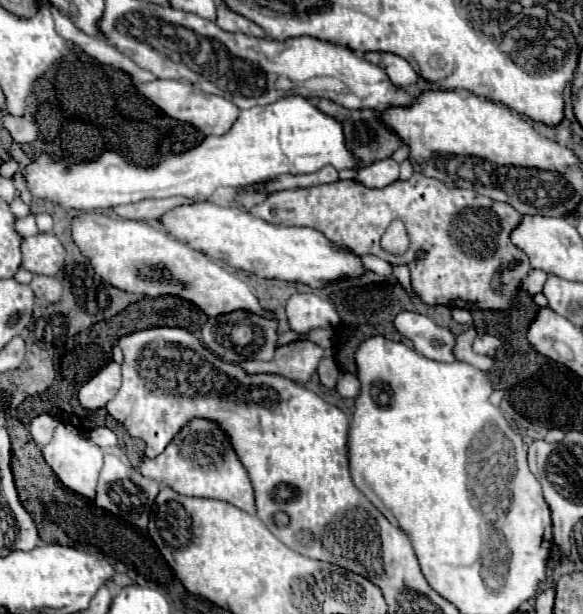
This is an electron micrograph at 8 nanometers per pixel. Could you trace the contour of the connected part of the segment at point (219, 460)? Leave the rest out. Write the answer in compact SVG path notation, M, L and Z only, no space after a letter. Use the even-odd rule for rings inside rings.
M189 420L181 428L181 432L171 440L171 444L159 454L159 458L141 458L139 472L159 484L173 488L179 494L225 500L249 514L255 514L255 496L249 474L241 464L239 456L235 454L229 436L213 420Z

